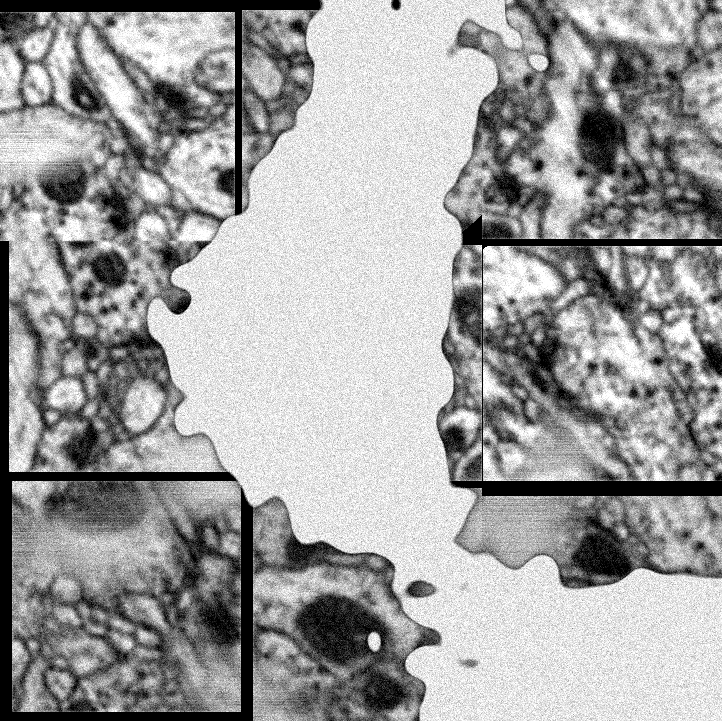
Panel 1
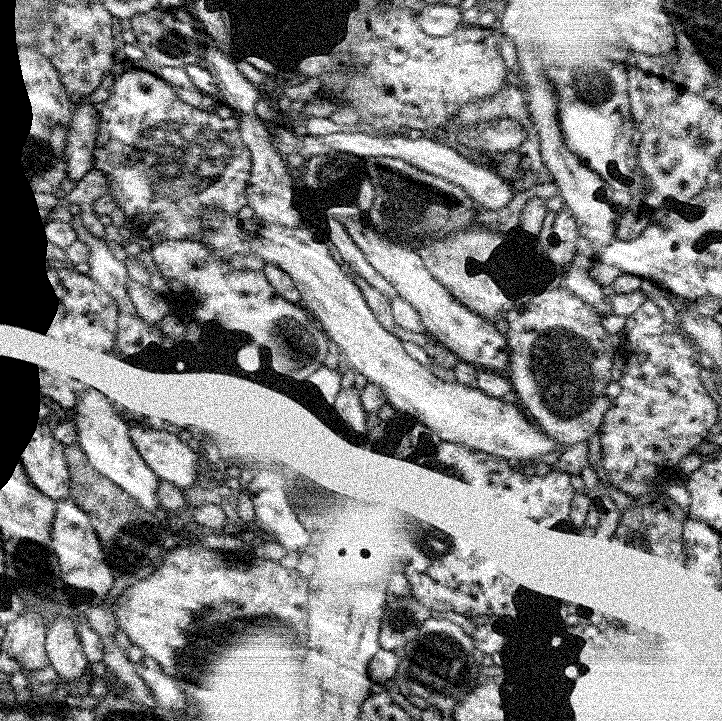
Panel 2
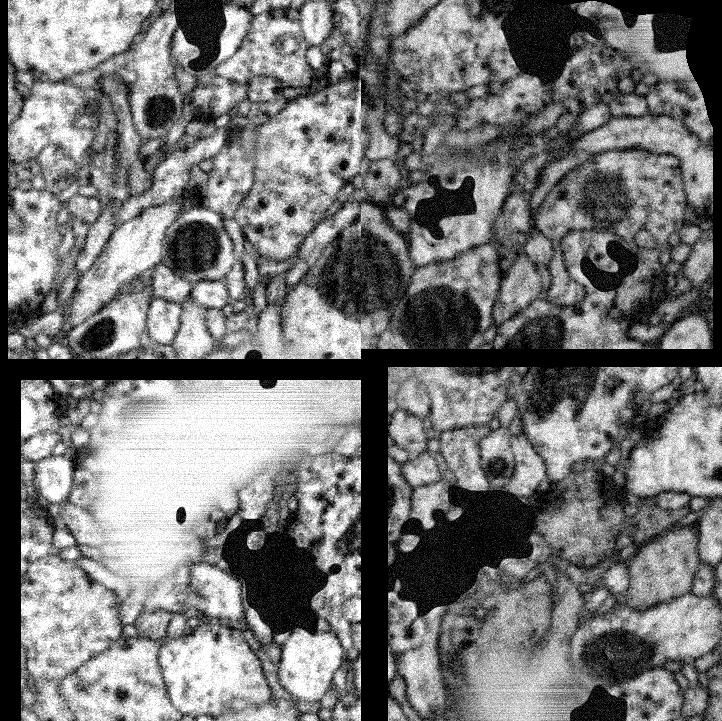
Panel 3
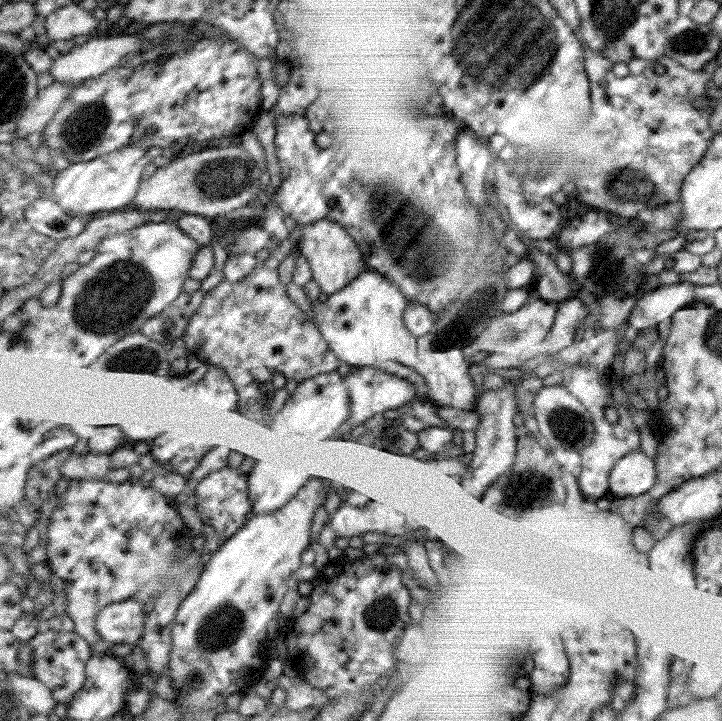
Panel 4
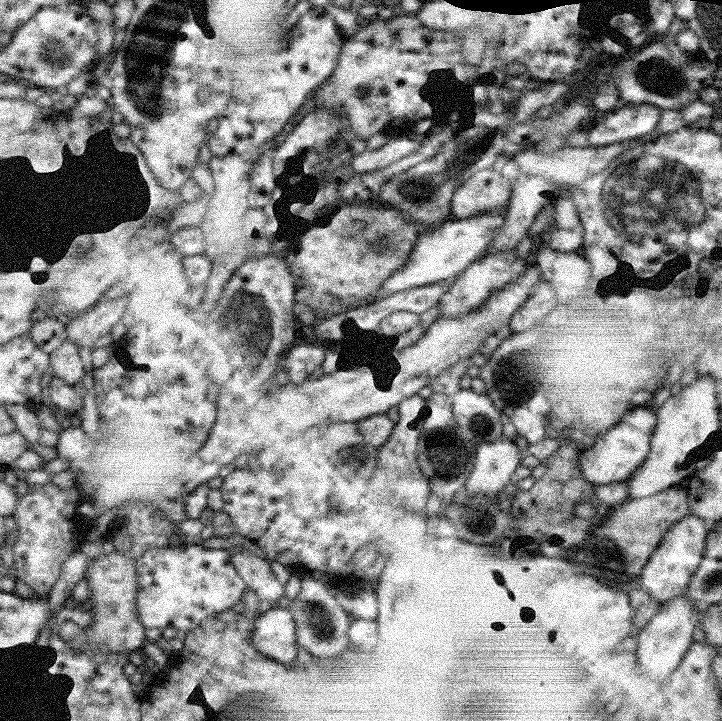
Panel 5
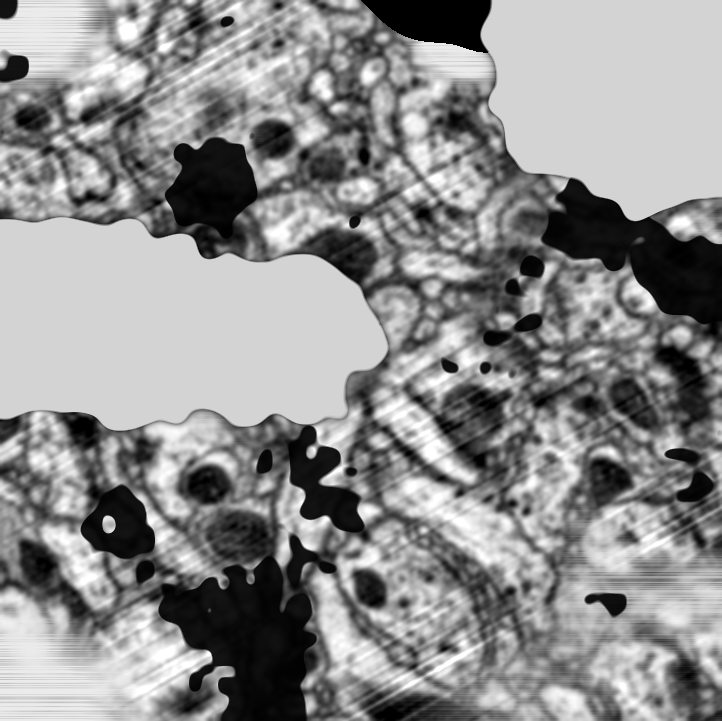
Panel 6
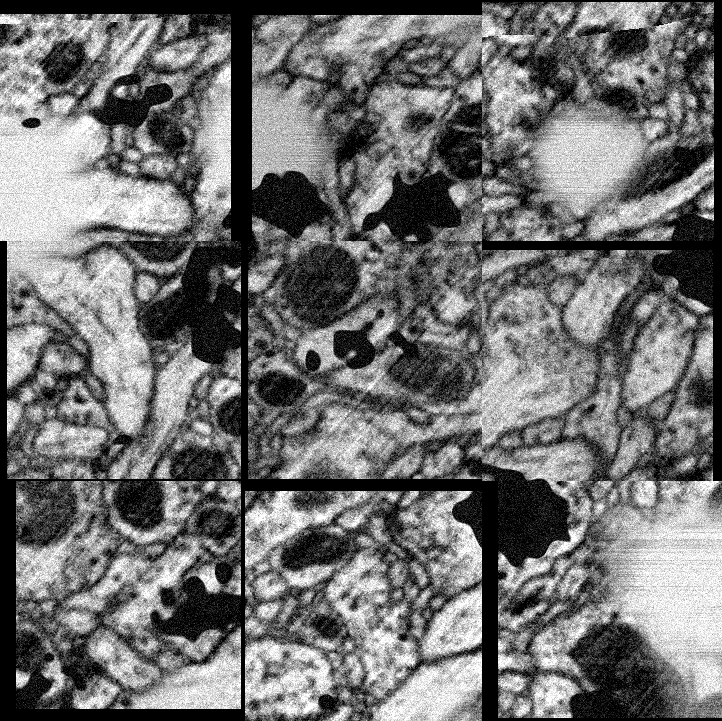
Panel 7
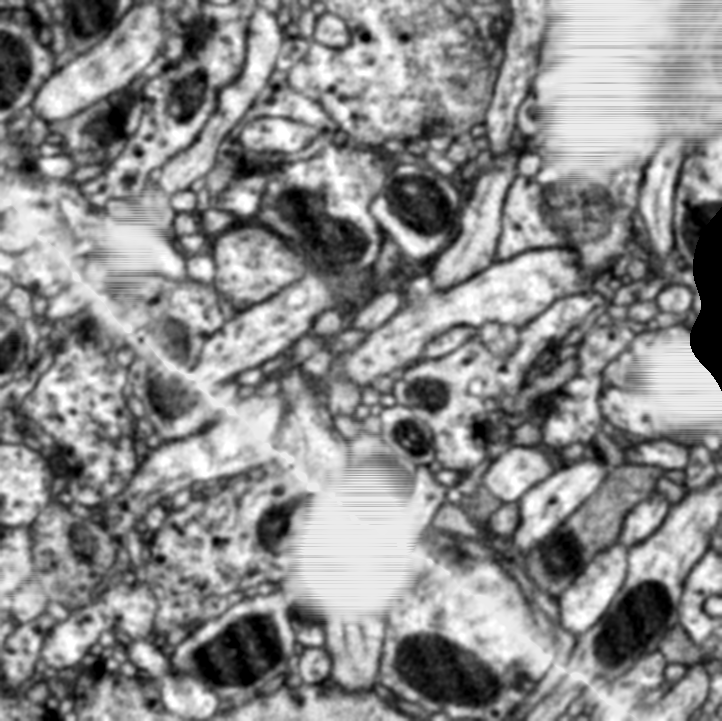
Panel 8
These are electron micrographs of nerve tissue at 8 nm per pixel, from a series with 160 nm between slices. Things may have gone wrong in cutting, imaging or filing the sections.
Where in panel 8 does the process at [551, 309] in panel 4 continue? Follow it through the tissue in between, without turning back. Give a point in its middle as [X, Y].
[453, 340]

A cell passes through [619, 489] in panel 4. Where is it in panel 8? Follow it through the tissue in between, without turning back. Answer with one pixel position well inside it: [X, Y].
[509, 477]

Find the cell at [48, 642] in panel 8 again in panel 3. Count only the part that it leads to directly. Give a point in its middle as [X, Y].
[205, 672]

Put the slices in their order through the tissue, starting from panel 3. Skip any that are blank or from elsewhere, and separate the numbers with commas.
3, 1, 5, 2, 8, 6, 7, 4

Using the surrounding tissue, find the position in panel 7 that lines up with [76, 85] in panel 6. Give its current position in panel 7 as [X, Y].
[171, 495]

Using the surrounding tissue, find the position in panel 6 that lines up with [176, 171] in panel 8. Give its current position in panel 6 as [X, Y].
[460, 233]

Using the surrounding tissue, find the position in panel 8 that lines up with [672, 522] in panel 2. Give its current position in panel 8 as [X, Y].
[55, 521]

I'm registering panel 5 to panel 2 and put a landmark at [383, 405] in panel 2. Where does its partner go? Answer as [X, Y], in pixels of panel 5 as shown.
[403, 410]

